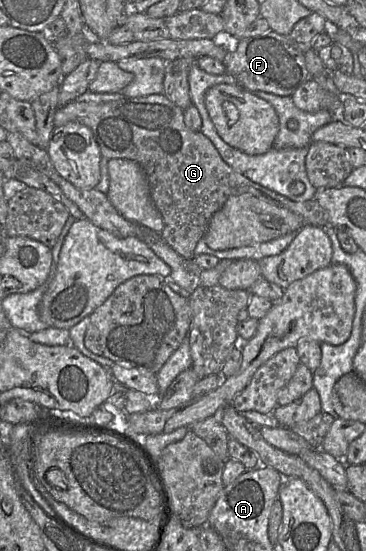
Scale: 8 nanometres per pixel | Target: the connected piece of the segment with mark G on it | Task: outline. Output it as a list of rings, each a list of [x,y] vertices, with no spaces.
[[[164,94],[122,98],[104,103],[73,101],[59,107],[54,116],[55,127],[63,126],[68,122],[78,122],[89,127],[100,147],[102,156],[109,160],[116,158],[132,160],[142,167],[148,180],[151,198],[164,221],[164,228],[160,235],[174,251],[185,259],[195,258],[194,250],[198,241],[204,238],[211,218],[231,196],[251,195],[298,214],[306,224],[329,227],[328,214],[315,199],[305,202],[291,201],[250,181],[231,168],[201,131],[192,131],[185,125],[184,110],[168,100]]]

